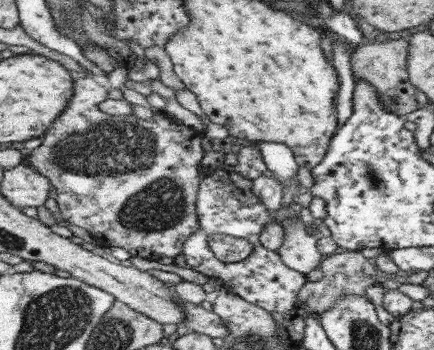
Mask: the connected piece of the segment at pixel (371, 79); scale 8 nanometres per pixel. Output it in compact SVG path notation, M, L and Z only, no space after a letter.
M408 39L385 40L380 43L368 41L366 45L360 45L349 54L349 65L356 79L366 81L374 87L374 92L380 100L382 110L388 110L397 117L417 110L414 87L407 79L406 55Z

